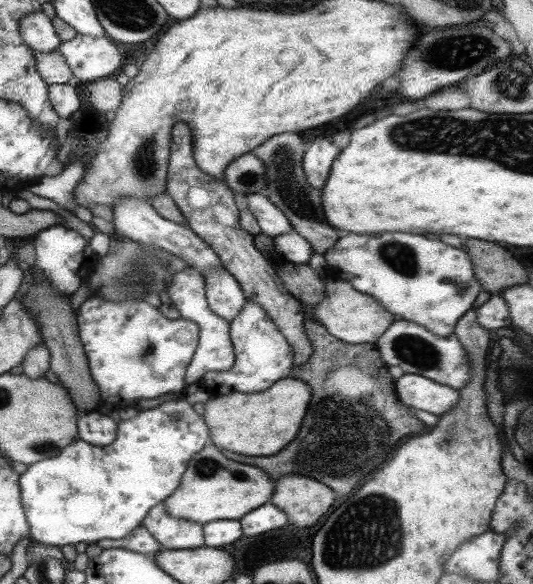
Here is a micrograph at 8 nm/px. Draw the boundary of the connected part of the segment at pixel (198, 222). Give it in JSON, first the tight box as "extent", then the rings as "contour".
{"extent":[164,121,310,365],"contour":[[[178,121],[171,127],[169,163],[165,175],[164,193],[173,199],[190,228],[218,256],[220,265],[236,279],[247,301],[258,303],[270,317],[282,337],[290,344],[293,365],[302,365],[310,357],[310,341],[302,331],[303,304],[286,291],[268,260],[254,247],[253,235],[239,224],[239,211],[232,200],[234,192],[222,181],[198,169],[193,158],[193,139],[189,127]]]}

